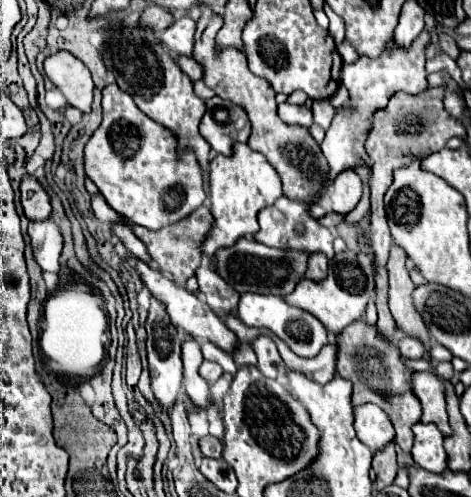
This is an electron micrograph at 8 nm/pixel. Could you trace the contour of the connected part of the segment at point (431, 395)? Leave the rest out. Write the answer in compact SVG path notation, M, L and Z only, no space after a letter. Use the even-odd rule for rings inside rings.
M414 371L410 377L410 385L414 395L422 403L422 411L424 411L422 423L436 423L444 435L450 435L442 381L430 371Z

